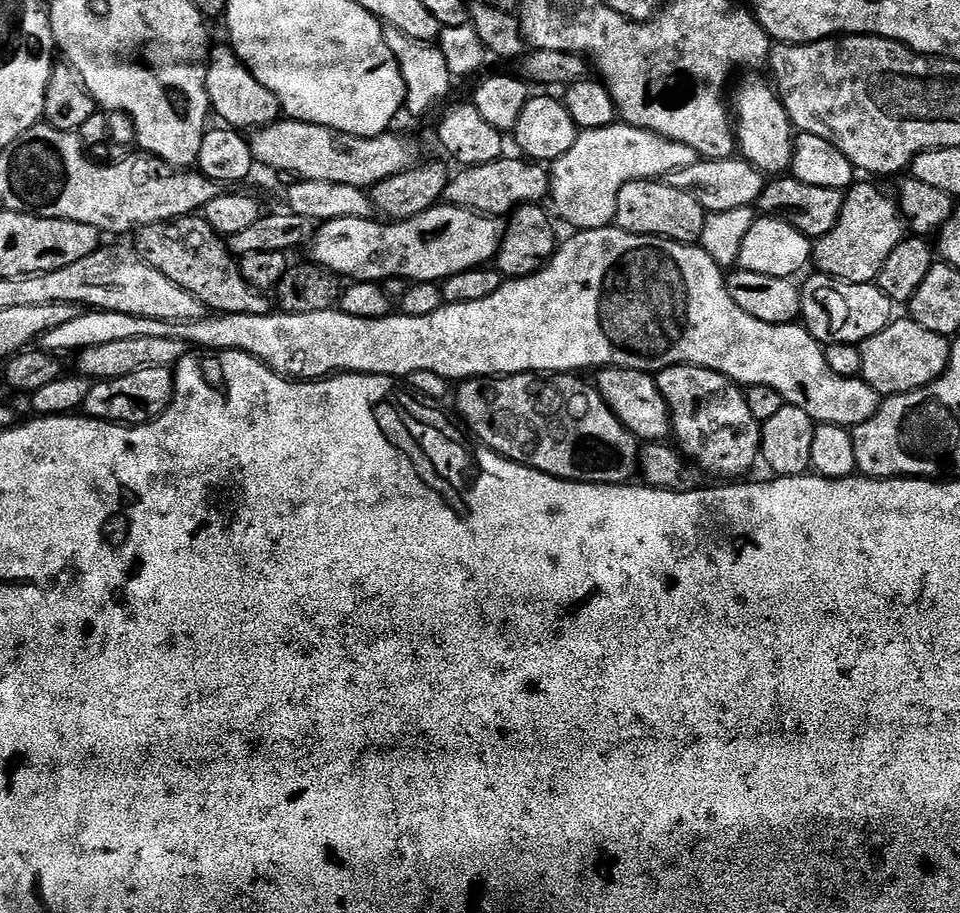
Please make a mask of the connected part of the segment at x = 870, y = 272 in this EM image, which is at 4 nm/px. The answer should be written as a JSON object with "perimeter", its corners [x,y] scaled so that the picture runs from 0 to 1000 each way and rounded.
{"perimeter":[[[889,200],[882,207],[877,234],[867,252],[853,260],[848,267],[848,289],[859,302],[880,307],[886,311],[907,311],[927,283],[931,269],[942,262],[944,245],[938,234],[936,222],[929,219],[913,202]]]}

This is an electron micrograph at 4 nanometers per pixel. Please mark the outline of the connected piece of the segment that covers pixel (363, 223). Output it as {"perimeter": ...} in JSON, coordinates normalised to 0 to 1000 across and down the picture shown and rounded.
{"perimeter":[[[459,221],[426,241],[340,241],[328,251],[323,264],[323,285],[355,304],[364,302],[361,306],[367,309],[398,309],[402,304],[461,309],[473,300],[481,300],[481,296],[511,290],[525,260],[525,248],[524,240],[493,232],[491,228],[475,228],[466,221]]]}

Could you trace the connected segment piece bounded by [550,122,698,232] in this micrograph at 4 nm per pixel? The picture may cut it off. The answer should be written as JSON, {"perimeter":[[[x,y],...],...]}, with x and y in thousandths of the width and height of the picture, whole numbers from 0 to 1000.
{"perimeter":[[[643,134],[630,140],[614,140],[600,150],[598,160],[585,173],[573,180],[573,220],[596,252],[623,252],[642,240],[644,208],[652,199],[686,197],[700,188],[723,182],[725,165],[710,156],[702,156],[677,142]]]}

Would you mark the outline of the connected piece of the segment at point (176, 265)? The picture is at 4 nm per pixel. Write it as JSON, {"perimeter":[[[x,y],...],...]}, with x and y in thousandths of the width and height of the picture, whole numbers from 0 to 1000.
{"perimeter":[[[211,235],[186,237],[184,241],[154,245],[141,255],[140,262],[142,277],[153,289],[160,291],[165,300],[173,300],[173,304],[177,304],[177,309],[183,310],[184,313],[190,313],[190,318],[198,318],[198,322],[202,322],[202,326],[206,326],[206,331],[210,331],[214,338],[234,346],[248,344],[277,346],[284,341],[284,330],[276,321],[267,320],[252,304],[247,281],[238,275],[236,266],[214,243]]]}

